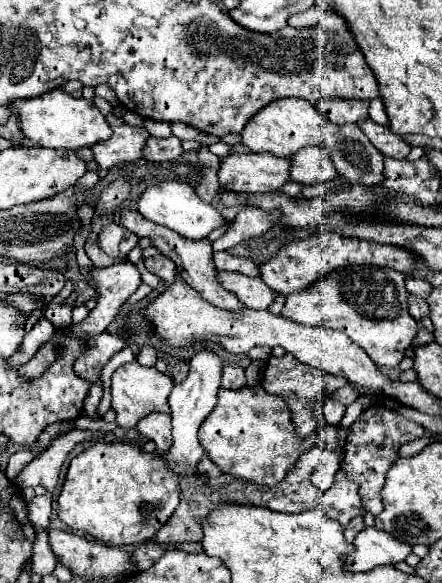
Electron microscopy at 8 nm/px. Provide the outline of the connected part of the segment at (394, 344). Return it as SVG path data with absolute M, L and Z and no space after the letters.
M348 266L322 276L316 284L298 294L290 294L282 316L306 326L340 330L366 350L378 368L396 368L418 334L418 322L408 314L408 296L400 272L378 266Z

